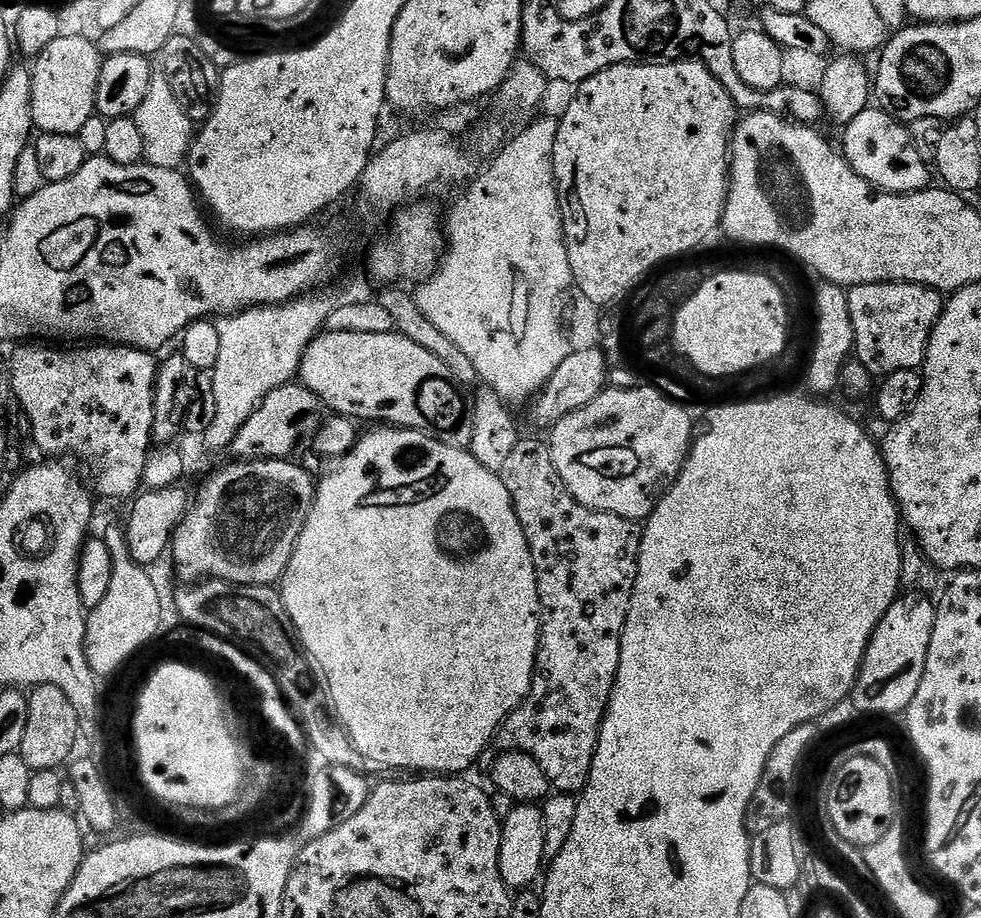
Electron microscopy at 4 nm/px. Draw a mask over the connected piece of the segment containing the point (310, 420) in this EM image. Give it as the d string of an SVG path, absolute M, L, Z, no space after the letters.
M291 382L266 394L264 400L250 414L249 420L241 426L230 448L240 458L288 458L303 440L308 442L315 437L325 419L326 409L319 397L303 382Z

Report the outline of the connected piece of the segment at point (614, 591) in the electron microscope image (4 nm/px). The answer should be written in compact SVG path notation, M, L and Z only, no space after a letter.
M520 438L517 445L514 446L514 450L511 451L510 458L506 461L502 471L502 479L506 490L512 492L512 501L516 507L518 518L522 522L522 530L526 534L528 545L534 558L536 581L538 582L538 590L540 591L542 619L540 622L540 649L536 652L536 669L532 675L532 685L528 691L527 698L504 720L504 725L502 725L498 733L498 744L501 744L499 746L501 749L525 752L533 756L542 766L546 778L552 783L552 787L556 792L579 794L584 791L584 787L588 784L590 766L594 762L594 754L600 741L600 727L604 725L604 713L608 711L608 699L612 696L612 687L618 674L618 666L620 665L620 639L626 626L626 618L630 614L630 602L634 594L634 584L636 582L636 575L638 574L638 566L640 565L640 538L642 528L635 520L627 520L618 514L599 512L598 510L587 508L578 503L574 498L574 494L570 494L566 482L562 482L562 474L558 474L558 466L554 466L551 447L545 441L543 444L540 440Z

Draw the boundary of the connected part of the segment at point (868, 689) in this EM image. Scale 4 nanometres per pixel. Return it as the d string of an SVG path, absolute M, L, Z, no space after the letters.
M908 590L896 597L882 622L878 622L860 663L854 689L855 706L893 714L918 694L918 682L922 682L922 670L926 670L926 654L930 654L930 634L934 634L935 617L936 604L931 595Z

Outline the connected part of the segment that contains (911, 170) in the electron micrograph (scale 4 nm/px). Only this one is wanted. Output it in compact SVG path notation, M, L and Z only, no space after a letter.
M869 106L866 110L862 110L862 114L858 114L858 118L854 118L854 122L850 122L843 129L844 132L844 148L842 144L842 155L847 160L859 176L863 176L873 188L882 192L921 192L923 188L929 187L928 168L930 172L930 164L924 161L924 156L920 153L918 145L912 141L912 136L907 132L905 125L897 120L895 116L891 116L889 112L884 111L879 106Z

